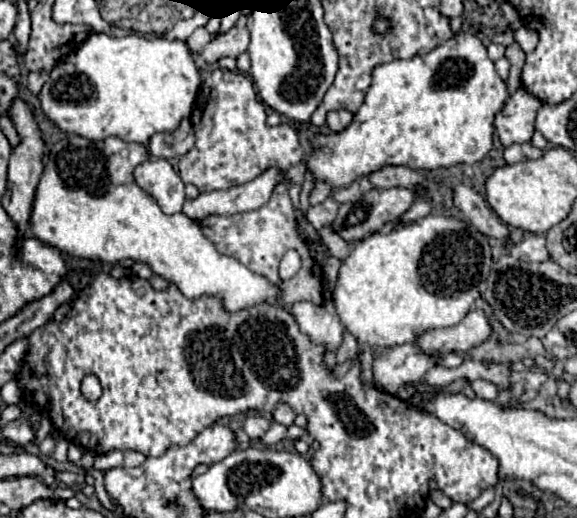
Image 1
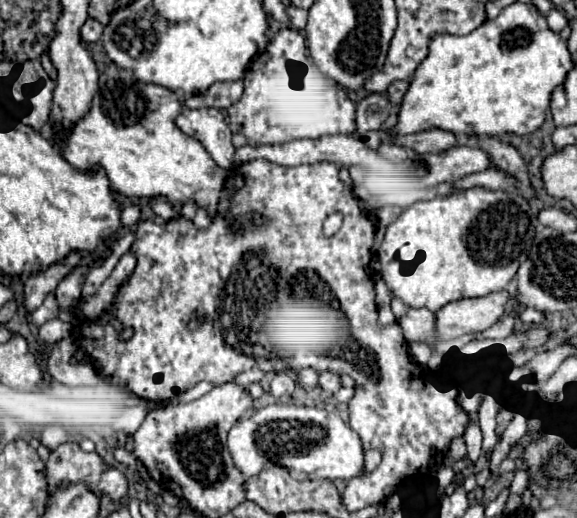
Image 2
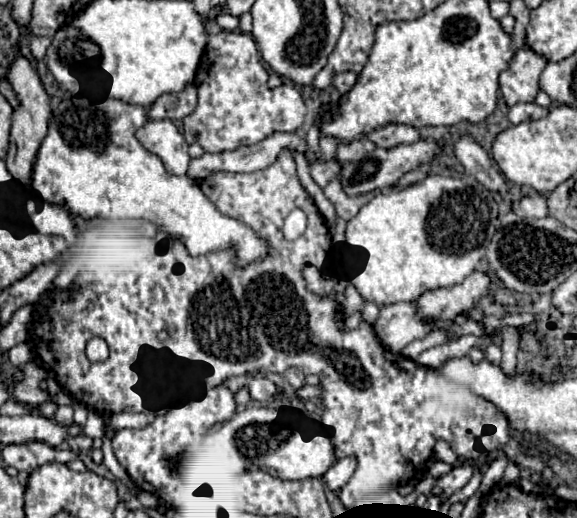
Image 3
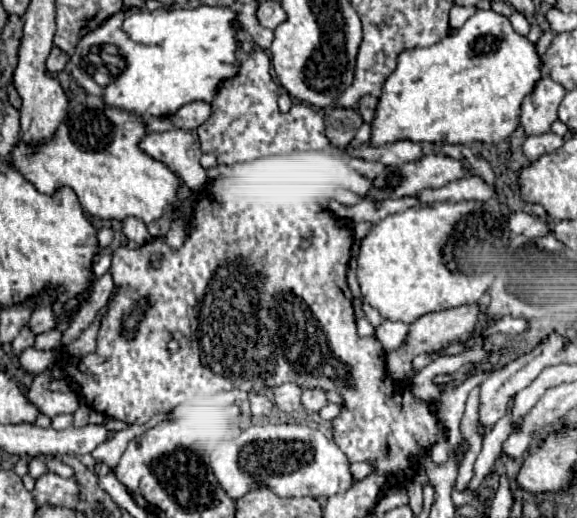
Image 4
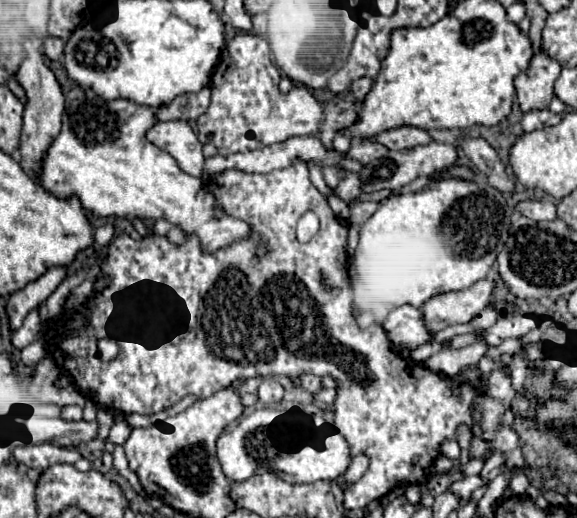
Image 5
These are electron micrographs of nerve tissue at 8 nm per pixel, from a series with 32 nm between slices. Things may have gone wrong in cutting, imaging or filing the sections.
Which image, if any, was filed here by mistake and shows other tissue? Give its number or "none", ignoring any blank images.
none

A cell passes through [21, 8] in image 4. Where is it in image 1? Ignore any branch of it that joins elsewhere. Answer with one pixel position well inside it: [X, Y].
[1, 18]

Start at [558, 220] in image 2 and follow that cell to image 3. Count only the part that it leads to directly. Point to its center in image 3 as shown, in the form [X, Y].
[531, 207]

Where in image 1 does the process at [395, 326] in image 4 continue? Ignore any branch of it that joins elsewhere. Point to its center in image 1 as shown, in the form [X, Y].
[392, 367]

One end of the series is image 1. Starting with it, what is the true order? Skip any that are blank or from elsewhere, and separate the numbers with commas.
1, 3, 5, 2, 4

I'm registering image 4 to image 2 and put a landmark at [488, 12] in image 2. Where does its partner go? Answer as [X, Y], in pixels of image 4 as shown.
[452, 22]

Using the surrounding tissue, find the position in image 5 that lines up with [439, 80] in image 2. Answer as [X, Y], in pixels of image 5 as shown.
[405, 76]

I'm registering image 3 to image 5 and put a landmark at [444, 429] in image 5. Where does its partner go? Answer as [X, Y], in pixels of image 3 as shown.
[434, 425]

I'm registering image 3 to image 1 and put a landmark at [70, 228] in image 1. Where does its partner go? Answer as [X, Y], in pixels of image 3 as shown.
[74, 190]

